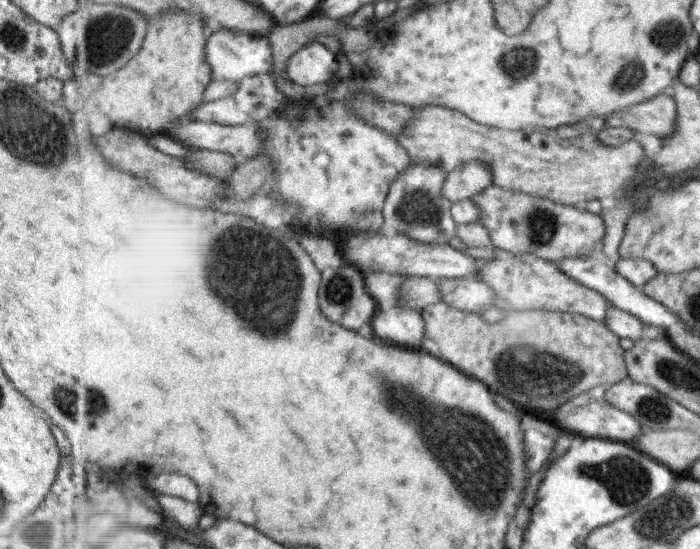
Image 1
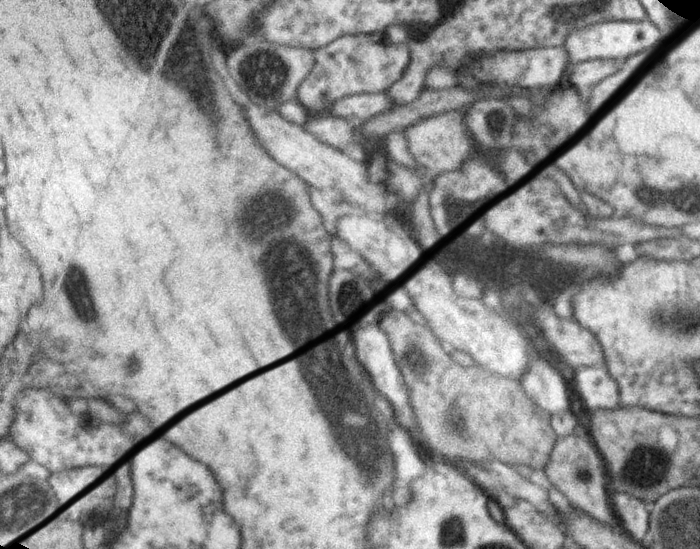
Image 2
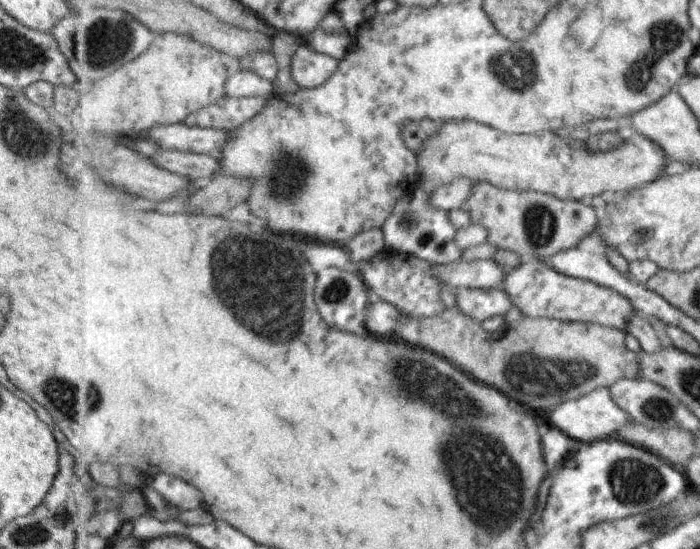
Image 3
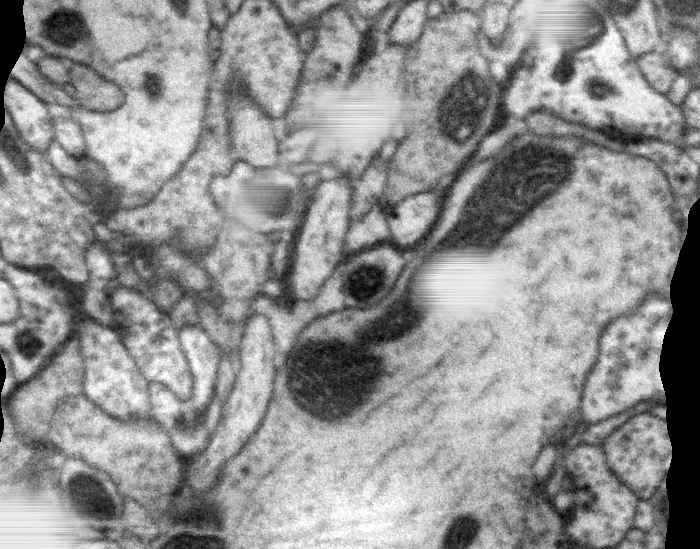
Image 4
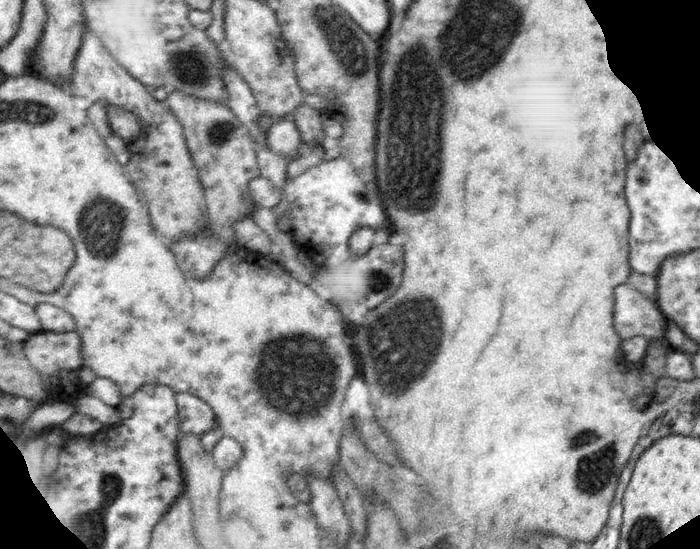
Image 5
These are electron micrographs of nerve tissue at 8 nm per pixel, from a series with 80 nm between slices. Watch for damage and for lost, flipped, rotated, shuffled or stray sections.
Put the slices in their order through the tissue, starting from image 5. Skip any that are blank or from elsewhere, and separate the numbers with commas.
5, 3, 1, 4, 2

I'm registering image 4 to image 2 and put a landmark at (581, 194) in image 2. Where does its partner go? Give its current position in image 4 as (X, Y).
(201, 75)

